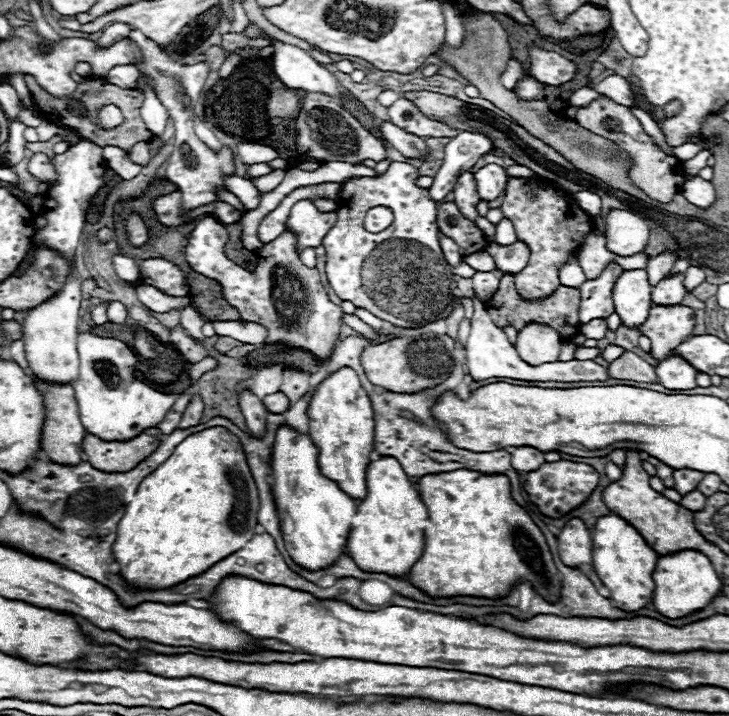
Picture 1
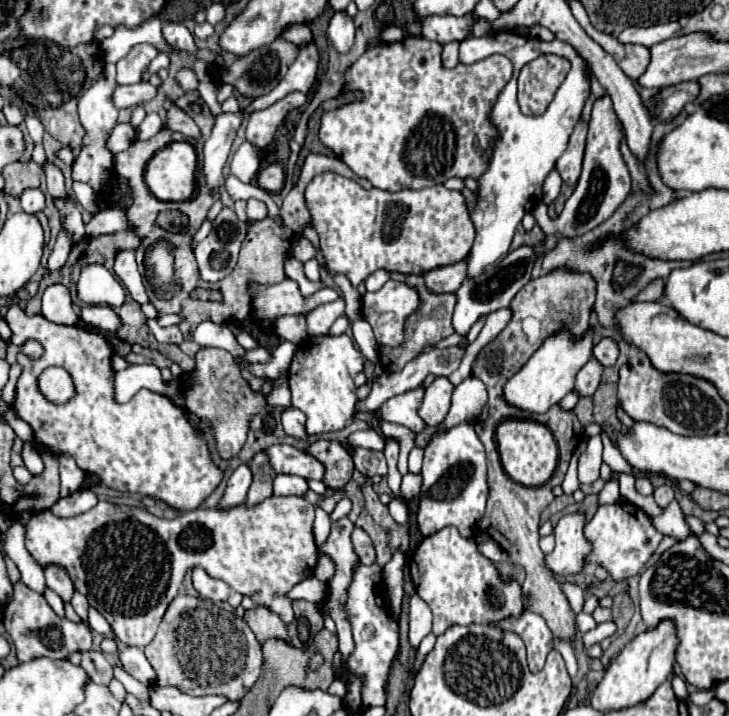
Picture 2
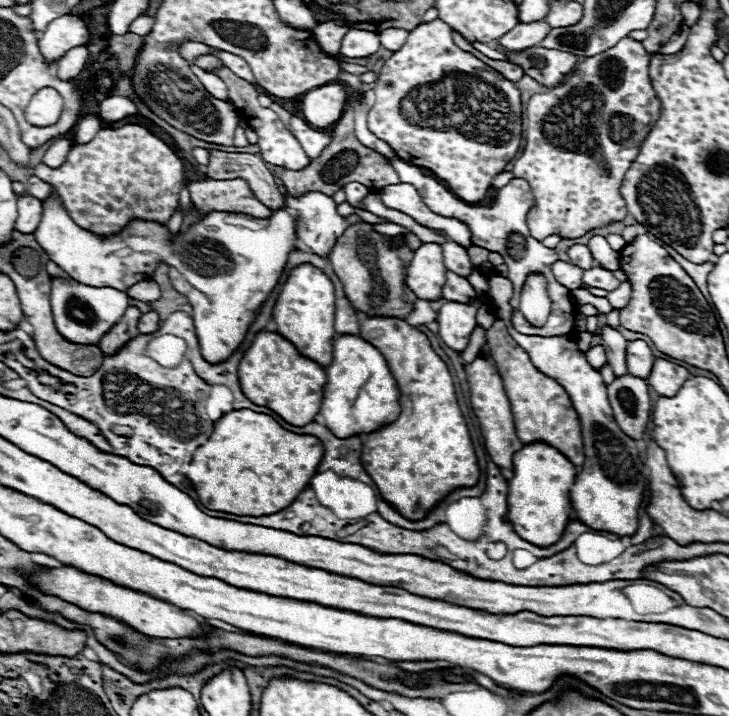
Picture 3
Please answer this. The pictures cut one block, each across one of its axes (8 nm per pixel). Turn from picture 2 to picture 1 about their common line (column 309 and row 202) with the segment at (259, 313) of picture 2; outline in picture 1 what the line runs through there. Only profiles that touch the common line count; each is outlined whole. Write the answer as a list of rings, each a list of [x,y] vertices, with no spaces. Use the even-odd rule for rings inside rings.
[[[310,200],[296,202],[286,220],[286,228],[296,234],[296,252],[300,254],[304,248],[320,246],[336,220],[336,212],[320,212]]]

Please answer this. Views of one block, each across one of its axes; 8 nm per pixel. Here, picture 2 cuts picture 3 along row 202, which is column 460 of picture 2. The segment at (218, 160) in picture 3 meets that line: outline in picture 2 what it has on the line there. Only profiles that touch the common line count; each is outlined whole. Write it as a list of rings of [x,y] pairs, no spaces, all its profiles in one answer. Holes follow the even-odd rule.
[[[466,260],[452,264],[452,266],[444,266],[444,268],[436,268],[436,270],[426,272],[424,284],[434,294],[450,294],[460,288],[464,278],[466,278]]]

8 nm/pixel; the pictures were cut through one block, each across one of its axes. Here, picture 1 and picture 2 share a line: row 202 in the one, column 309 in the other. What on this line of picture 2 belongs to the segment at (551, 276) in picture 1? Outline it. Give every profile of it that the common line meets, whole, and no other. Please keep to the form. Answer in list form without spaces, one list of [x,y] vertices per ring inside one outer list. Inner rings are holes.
[[[270,496],[254,508],[236,506],[232,510],[192,510],[184,512],[178,518],[158,518],[146,508],[134,506],[116,506],[110,502],[98,502],[92,510],[58,518],[50,510],[34,514],[26,524],[26,548],[30,556],[46,568],[48,564],[66,568],[70,580],[74,582],[76,592],[84,594],[92,608],[96,608],[110,622],[116,638],[128,646],[144,648],[156,636],[158,624],[180,590],[182,578],[188,568],[200,566],[208,576],[224,580],[232,590],[242,596],[252,598],[256,606],[268,606],[276,612],[282,624],[288,628],[294,622],[292,600],[288,592],[302,580],[314,574],[318,562],[318,548],[312,534],[314,506],[302,496]]]

